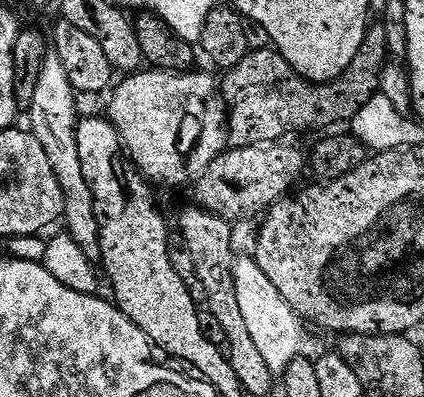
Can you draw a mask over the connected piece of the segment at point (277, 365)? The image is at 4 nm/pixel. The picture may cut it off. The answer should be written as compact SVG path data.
M236 258L233 263L233 281L237 293L237 309L241 309L241 317L245 319L245 329L249 329L249 337L253 337L253 345L257 345L257 353L265 365L271 370L272 376L279 377L285 369L289 369L289 361L300 354L299 326L301 320L293 308L277 293L273 281L261 273L254 258Z

